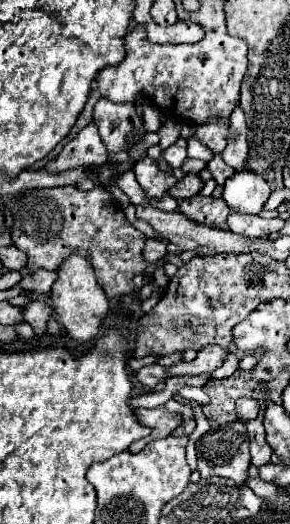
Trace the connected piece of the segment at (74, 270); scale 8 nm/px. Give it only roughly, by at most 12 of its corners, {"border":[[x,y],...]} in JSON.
{"border":[[73,254],[51,290],[67,334],[97,336],[109,300],[89,260]]}

